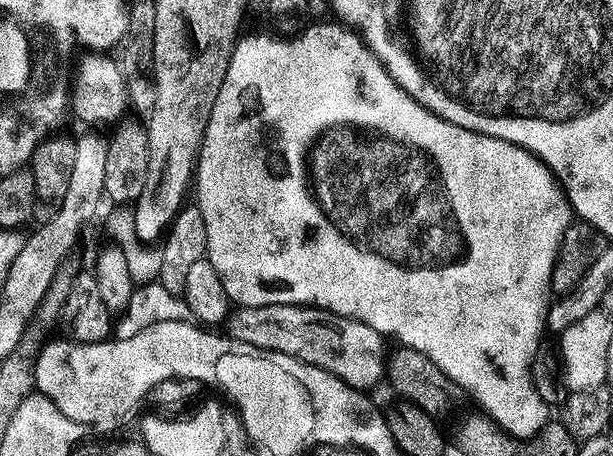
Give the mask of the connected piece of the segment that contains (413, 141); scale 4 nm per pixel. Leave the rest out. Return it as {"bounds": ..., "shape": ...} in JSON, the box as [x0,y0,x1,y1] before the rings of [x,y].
{"bounds":[196,23,572,439],"shape":[[[310,23],[310,24],[307,24],[307,25],[306,25],[306,26],[305,26],[305,28],[303,28],[303,29],[302,29],[302,31],[301,31],[301,32],[300,32],[300,33],[298,33],[298,35],[297,35],[297,36],[294,36],[294,37],[292,37],[292,38],[291,38],[291,39],[281,39],[281,38],[280,38],[280,37],[278,37],[278,36],[276,36],[276,35],[269,35],[269,36],[270,36],[270,37],[246,37],[246,36],[243,36],[243,37],[242,37],[242,38],[241,38],[241,40],[239,40],[239,42],[238,42],[238,44],[237,44],[237,45],[235,45],[235,46],[234,46],[234,54],[233,54],[233,55],[232,55],[232,59],[231,59],[231,60],[230,60],[230,62],[229,62],[229,63],[228,63],[228,71],[227,71],[227,72],[226,72],[226,74],[225,74],[225,75],[224,75],[224,83],[220,83],[220,95],[216,95],[216,103],[212,103],[212,115],[211,115],[211,116],[210,116],[210,118],[209,118],[209,119],[208,119],[208,127],[207,127],[207,128],[206,128],[206,130],[205,130],[205,131],[204,131],[204,139],[203,139],[203,140],[202,140],[202,146],[201,146],[201,147],[200,147],[200,151],[199,151],[199,152],[198,152],[198,163],[197,163],[197,166],[196,166],[196,189],[197,189],[197,185],[198,185],[198,198],[196,198],[196,204],[197,204],[197,207],[198,207],[198,210],[199,210],[199,211],[200,211],[200,215],[204,215],[204,227],[208,227],[208,243],[207,243],[207,244],[206,244],[206,257],[207,257],[207,258],[208,258],[208,260],[209,260],[209,261],[210,261],[210,262],[211,262],[211,263],[212,263],[212,267],[216,267],[216,275],[220,275],[220,283],[224,283],[224,291],[225,291],[225,292],[226,292],[226,294],[227,294],[227,295],[228,295],[228,296],[230,296],[230,299],[231,299],[231,302],[233,302],[233,304],[234,304],[234,305],[235,305],[235,306],[239,306],[239,305],[251,305],[251,306],[252,306],[252,307],[264,307],[264,306],[265,306],[265,305],[304,305],[304,306],[307,306],[307,307],[313,307],[313,308],[316,308],[316,309],[327,309],[327,310],[328,310],[328,311],[332,311],[332,312],[333,312],[333,313],[335,313],[335,314],[336,314],[336,315],[344,315],[344,316],[345,316],[345,317],[351,317],[351,318],[352,318],[352,319],[356,319],[356,320],[357,320],[357,321],[359,321],[359,322],[360,322],[360,323],[368,323],[368,327],[372,327],[372,328],[373,328],[373,329],[374,329],[374,330],[376,330],[376,332],[378,332],[378,333],[380,333],[380,334],[382,334],[382,336],[383,336],[383,338],[386,338],[386,339],[390,339],[390,337],[395,337],[395,339],[396,339],[396,340],[398,340],[398,342],[397,342],[397,344],[398,344],[398,345],[399,345],[399,346],[402,346],[402,347],[405,347],[405,348],[408,348],[408,349],[415,349],[415,350],[416,350],[416,351],[420,351],[420,352],[421,352],[421,353],[423,353],[423,354],[424,354],[424,355],[428,355],[428,359],[432,359],[432,363],[436,363],[436,367],[440,367],[440,371],[441,371],[441,372],[442,372],[442,374],[444,374],[444,375],[445,375],[445,377],[446,377],[446,380],[447,380],[447,382],[450,382],[450,383],[453,383],[453,384],[454,384],[454,381],[455,381],[455,383],[456,383],[456,384],[458,384],[458,385],[459,385],[459,387],[460,387],[460,388],[462,388],[462,389],[463,389],[463,391],[464,391],[464,392],[466,392],[466,393],[471,393],[471,395],[472,395],[472,396],[474,396],[474,397],[475,397],[475,399],[476,399],[476,400],[478,400],[478,403],[479,403],[479,405],[480,405],[480,406],[481,406],[481,407],[482,407],[482,408],[483,408],[483,409],[481,409],[481,410],[482,410],[482,411],[483,411],[483,412],[484,412],[484,413],[485,413],[485,414],[486,414],[486,415],[487,415],[487,416],[489,416],[489,417],[491,417],[491,418],[493,418],[493,420],[494,420],[494,421],[495,421],[495,422],[497,422],[497,424],[498,424],[498,425],[499,425],[499,426],[501,426],[501,428],[502,428],[502,429],[503,429],[503,430],[505,430],[505,432],[506,432],[506,433],[509,433],[509,434],[510,434],[510,436],[512,436],[512,437],[517,437],[517,438],[519,438],[519,439],[525,439],[525,437],[530,437],[530,439],[532,439],[532,438],[535,438],[535,437],[536,437],[536,436],[537,436],[537,434],[538,434],[538,433],[539,433],[539,432],[540,432],[540,430],[541,430],[541,429],[542,429],[542,428],[543,428],[543,426],[544,426],[544,425],[545,425],[545,422],[546,422],[546,419],[545,419],[545,416],[543,416],[543,417],[542,417],[542,416],[541,416],[541,415],[540,415],[540,414],[538,414],[538,413],[534,413],[534,412],[536,412],[536,411],[537,411],[537,409],[539,409],[539,410],[541,410],[541,409],[542,409],[542,408],[543,408],[543,404],[542,404],[542,400],[541,400],[541,399],[540,399],[540,395],[539,395],[539,394],[538,394],[538,392],[537,392],[537,391],[536,391],[536,387],[535,387],[535,386],[534,386],[534,384],[533,384],[533,383],[532,383],[532,375],[531,375],[531,374],[530,374],[530,368],[531,368],[531,367],[532,367],[532,363],[533,363],[533,362],[534,362],[534,356],[535,356],[535,355],[536,355],[536,351],[537,351],[537,350],[538,350],[538,347],[539,347],[539,345],[541,345],[541,344],[543,344],[543,341],[544,341],[544,337],[542,337],[542,332],[544,332],[544,333],[546,333],[546,332],[547,332],[547,329],[548,329],[548,328],[547,328],[547,310],[548,310],[548,309],[549,309],[549,308],[550,308],[550,306],[551,306],[551,304],[552,304],[552,290],[551,290],[551,287],[550,287],[550,280],[551,280],[551,279],[552,279],[552,267],[553,267],[553,266],[554,266],[554,260],[555,260],[555,259],[556,259],[556,255],[557,255],[557,254],[558,254],[558,248],[559,248],[559,247],[560,247],[560,243],[561,243],[561,242],[562,242],[562,236],[563,236],[563,235],[564,235],[564,231],[568,231],[568,227],[569,227],[569,226],[570,226],[570,223],[571,223],[571,220],[572,220],[572,210],[571,210],[571,207],[570,207],[570,200],[568,200],[568,198],[567,198],[567,197],[566,197],[566,195],[565,195],[565,193],[563,193],[563,191],[562,191],[562,186],[561,186],[561,185],[559,185],[559,184],[558,184],[558,181],[557,181],[557,180],[556,180],[556,179],[555,179],[555,177],[554,177],[554,172],[552,172],[552,171],[551,171],[551,170],[550,170],[550,169],[549,169],[549,167],[548,167],[548,166],[547,166],[547,165],[545,165],[545,163],[544,163],[544,162],[542,162],[542,161],[541,161],[541,159],[539,159],[539,158],[538,158],[538,157],[537,157],[537,155],[535,155],[535,154],[534,154],[534,153],[530,153],[530,152],[529,152],[529,150],[527,150],[527,149],[525,149],[525,148],[524,148],[524,147],[520,147],[520,146],[519,146],[519,145],[513,145],[513,144],[512,144],[512,143],[508,143],[508,142],[507,142],[507,141],[505,141],[505,140],[504,140],[504,139],[496,139],[496,138],[495,138],[495,137],[493,137],[493,136],[492,136],[492,135],[484,135],[484,134],[483,134],[483,133],[477,133],[477,132],[476,132],[476,131],[468,131],[468,130],[467,130],[467,129],[465,129],[465,128],[464,128],[464,127],[460,127],[460,126],[459,126],[459,125],[457,125],[457,124],[456,124],[456,123],[448,123],[448,122],[447,122],[447,121],[445,121],[445,120],[444,120],[444,118],[442,118],[442,117],[437,117],[437,116],[436,116],[436,115],[435,115],[435,114],[434,114],[434,113],[433,113],[433,112],[432,112],[432,111],[428,111],[428,110],[427,110],[427,109],[426,109],[426,108],[424,108],[424,106],[422,106],[422,104],[420,104],[420,102],[418,102],[418,101],[417,101],[417,100],[416,100],[416,99],[412,99],[412,95],[408,95],[408,91],[404,91],[404,90],[403,90],[403,89],[401,89],[401,87],[400,87],[400,86],[398,86],[398,85],[397,85],[397,84],[396,84],[396,82],[394,82],[394,81],[393,81],[393,79],[392,79],[392,78],[391,78],[391,77],[390,77],[390,76],[389,76],[389,75],[388,75],[388,71],[387,71],[387,70],[386,70],[386,69],[385,69],[385,67],[384,67],[384,66],[383,66],[383,65],[382,65],[382,64],[381,64],[381,63],[380,63],[380,61],[379,61],[379,59],[378,59],[378,57],[377,57],[377,56],[375,56],[375,54],[374,54],[374,53],[373,53],[373,52],[371,52],[371,50],[370,50],[370,49],[367,49],[367,47],[366,47],[366,45],[365,45],[365,44],[363,44],[363,42],[362,42],[362,38],[361,38],[361,37],[359,37],[359,36],[358,36],[358,34],[357,34],[357,33],[355,33],[355,32],[354,32],[354,30],[353,30],[353,29],[351,29],[351,28],[349,28],[349,27],[347,27],[347,26],[345,26],[345,25],[343,25],[343,24],[341,24],[341,23],[333,23],[333,24],[334,24],[334,25],[313,25],[313,23]]]}

